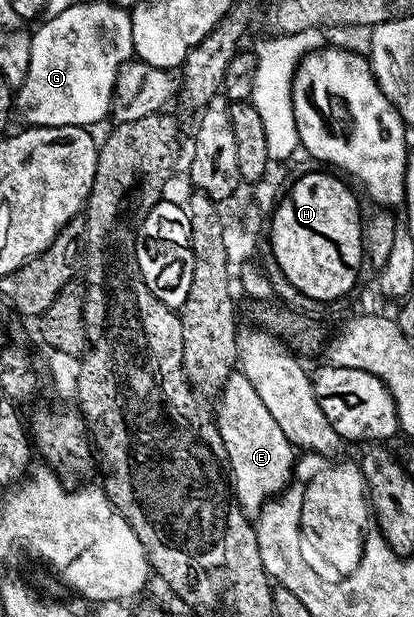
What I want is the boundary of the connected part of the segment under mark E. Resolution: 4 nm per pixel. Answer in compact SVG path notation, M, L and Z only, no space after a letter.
M239 371L233 372L227 379L227 383L219 394L217 409L215 405L215 420L217 430L223 439L223 447L227 447L227 459L229 460L229 472L231 474L231 493L237 498L242 511L253 519L260 514L267 502L274 500L285 492L286 485L293 479L293 466L295 464L295 446L283 435L279 423L267 411L263 399L255 392L255 387Z

